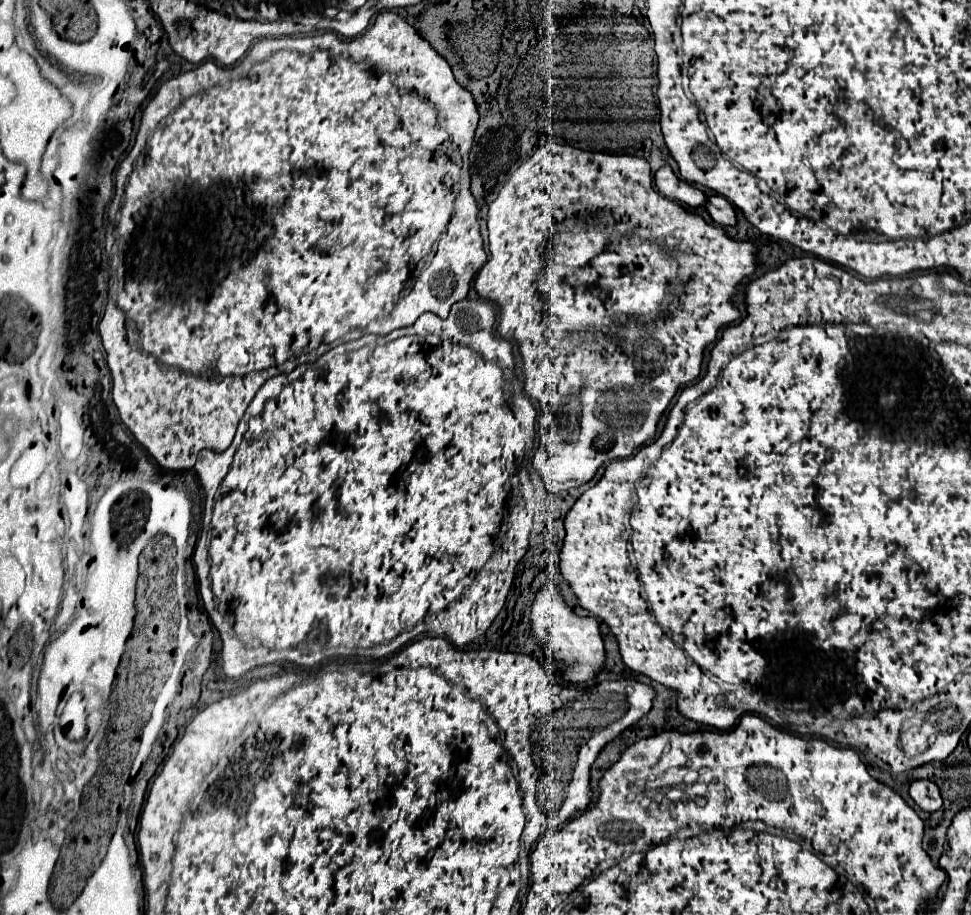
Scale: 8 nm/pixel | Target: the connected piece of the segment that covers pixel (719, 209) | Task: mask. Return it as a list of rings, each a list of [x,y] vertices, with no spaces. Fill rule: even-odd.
[[[707,196],[707,212],[711,214],[713,222],[719,226],[733,226],[735,224],[735,210],[723,196]]]

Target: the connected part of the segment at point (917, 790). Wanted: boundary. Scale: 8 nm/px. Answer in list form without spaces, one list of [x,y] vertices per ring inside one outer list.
[[[913,780],[909,794],[915,800],[915,804],[925,812],[935,812],[941,808],[939,788],[931,780]]]

